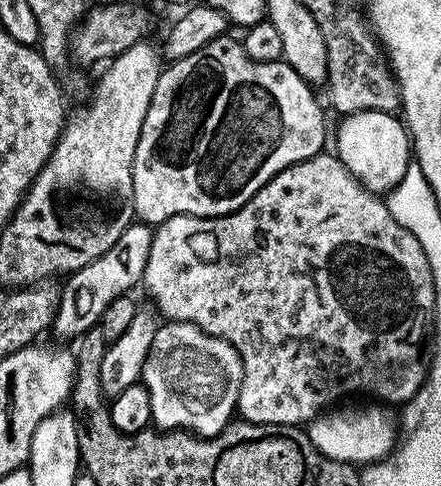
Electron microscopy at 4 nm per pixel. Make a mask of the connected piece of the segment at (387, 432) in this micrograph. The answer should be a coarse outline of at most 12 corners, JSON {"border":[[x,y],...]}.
{"border":[[386,405],[331,408],[306,432],[338,462],[380,462],[397,445]]}

